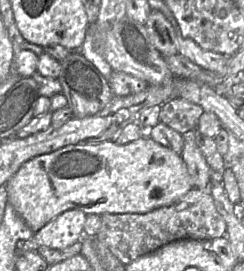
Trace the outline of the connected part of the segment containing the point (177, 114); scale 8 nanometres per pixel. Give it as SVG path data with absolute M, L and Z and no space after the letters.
M175 98L161 105L159 121L182 135L197 129L198 120L204 112L199 105Z

